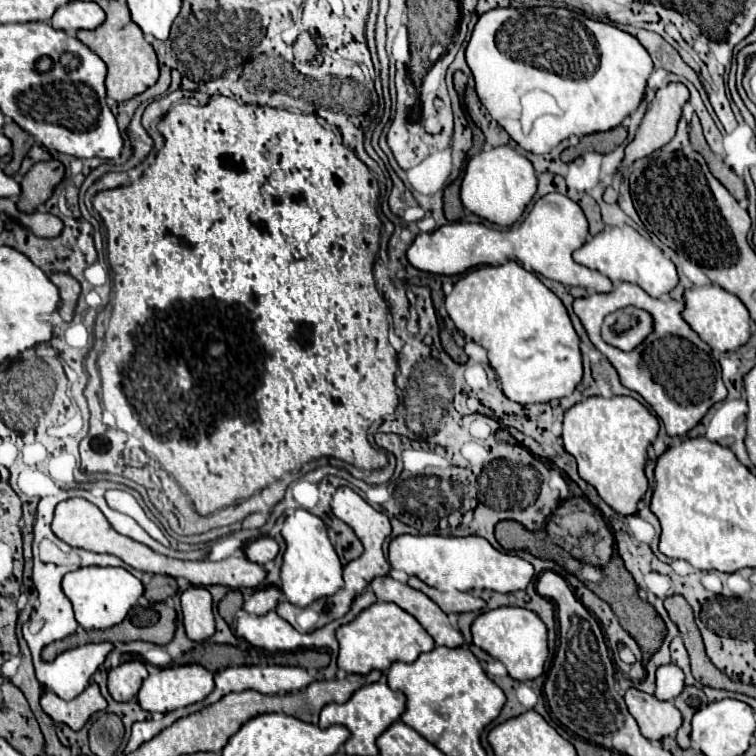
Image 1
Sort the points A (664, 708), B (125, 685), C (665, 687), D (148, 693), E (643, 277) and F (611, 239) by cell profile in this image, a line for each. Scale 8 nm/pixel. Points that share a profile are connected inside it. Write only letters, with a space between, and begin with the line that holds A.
A
B
C
D
E F

